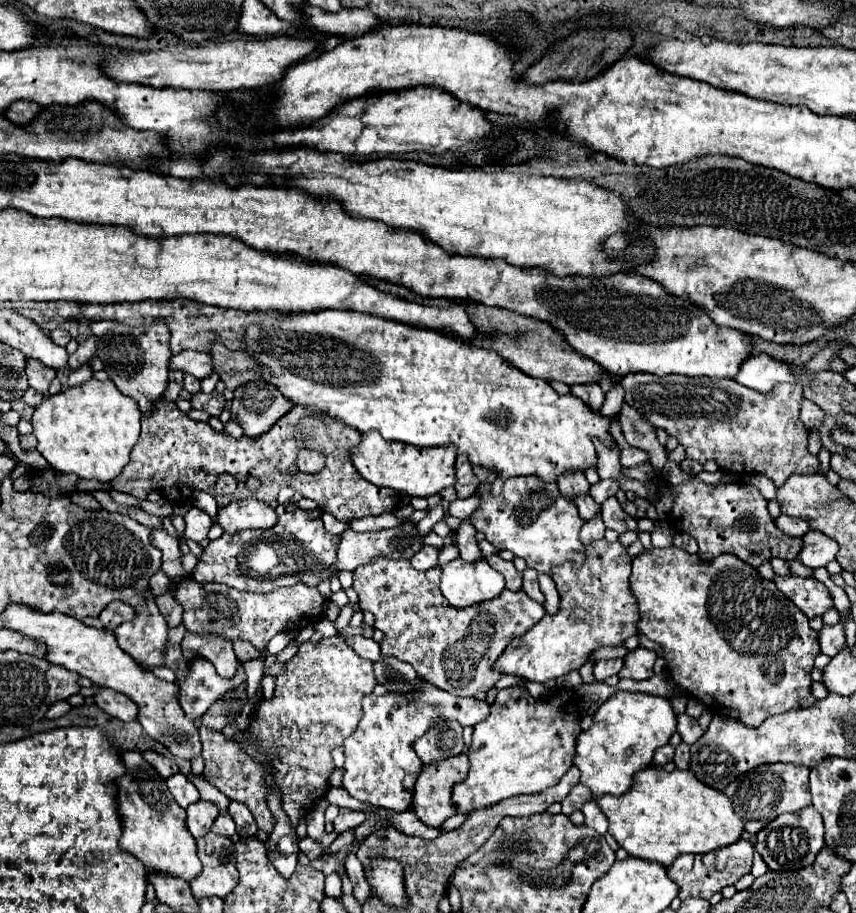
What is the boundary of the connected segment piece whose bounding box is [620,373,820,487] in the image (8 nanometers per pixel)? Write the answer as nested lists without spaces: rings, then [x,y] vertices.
[[[630,373],[620,385],[626,395],[632,395],[632,407],[646,419],[648,425],[664,429],[668,435],[674,435],[680,445],[686,449],[686,457],[694,461],[714,459],[718,467],[726,473],[742,475],[742,473],[764,473],[768,475],[776,487],[780,487],[790,475],[810,475],[816,473],[820,463],[818,457],[810,455],[808,445],[808,429],[800,421],[802,407],[802,387],[790,383],[778,383],[770,393],[758,393],[736,383],[736,393],[728,389],[734,379],[710,379],[710,377],[684,377],[684,375],[652,375],[652,373]]]

